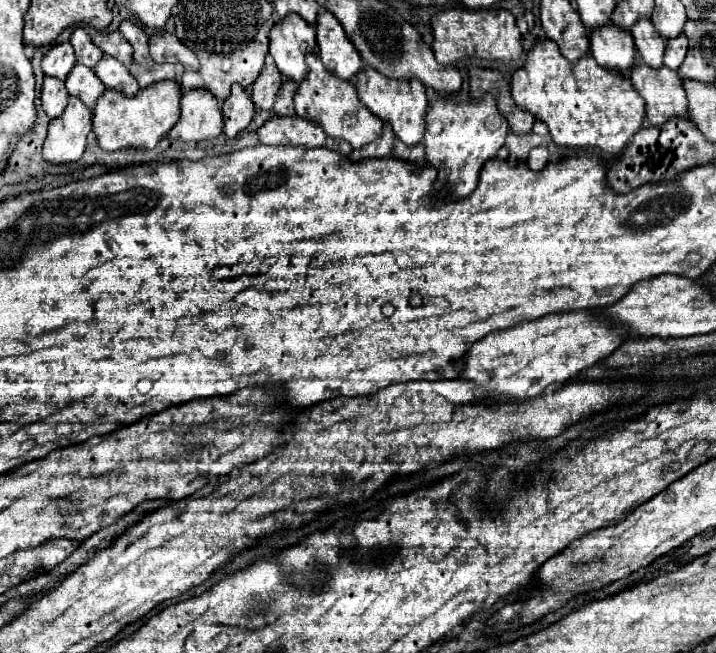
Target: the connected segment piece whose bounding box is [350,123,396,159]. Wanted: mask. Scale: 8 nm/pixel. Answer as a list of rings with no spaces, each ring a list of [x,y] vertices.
[[[384,123],[384,131],[382,131],[380,139],[376,139],[372,145],[368,145],[364,149],[354,151],[350,157],[352,159],[360,159],[360,157],[364,157],[364,153],[370,153],[370,157],[388,157],[388,155],[392,155],[394,141],[396,141],[396,135],[392,131],[392,125]]]

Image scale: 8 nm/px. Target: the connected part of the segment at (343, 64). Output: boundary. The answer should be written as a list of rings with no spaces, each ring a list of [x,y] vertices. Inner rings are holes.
[[[322,11],[316,19],[316,43],[322,63],[340,79],[354,79],[364,65],[360,53],[346,37],[340,21],[330,11]]]

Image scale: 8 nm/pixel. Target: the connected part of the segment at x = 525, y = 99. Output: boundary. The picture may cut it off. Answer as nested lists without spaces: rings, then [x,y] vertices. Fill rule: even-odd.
[[[550,39],[534,43],[534,47],[526,55],[524,65],[514,71],[510,87],[518,107],[528,109],[534,117],[544,121],[550,129],[552,141],[562,147],[594,147],[604,153],[616,155],[626,147],[632,135],[636,135],[642,129],[642,121],[646,117],[644,113],[646,103],[632,87],[628,75],[616,75],[614,71],[604,71],[604,67],[600,67],[590,53],[584,55],[580,63],[568,63],[558,51],[556,43]]]

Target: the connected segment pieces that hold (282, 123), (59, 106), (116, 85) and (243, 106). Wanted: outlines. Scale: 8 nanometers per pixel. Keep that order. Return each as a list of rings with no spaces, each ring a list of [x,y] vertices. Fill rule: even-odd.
[[[298,115],[292,117],[270,117],[260,129],[258,137],[262,145],[306,145],[320,147],[326,141],[324,129],[312,121]]]
[[[44,77],[40,99],[42,99],[42,109],[46,111],[46,115],[50,119],[58,117],[66,109],[66,103],[68,103],[68,91],[64,87],[64,81]]]
[[[104,55],[100,59],[100,63],[94,67],[94,73],[100,77],[100,81],[108,87],[108,89],[118,89],[124,91],[126,95],[136,95],[136,91],[140,89],[136,79],[130,75],[130,71],[118,61],[112,59],[108,55]]]
[[[234,83],[232,93],[222,105],[222,113],[224,113],[224,133],[230,139],[234,139],[242,129],[248,127],[248,123],[254,117],[254,103],[250,99],[248,89]]]

